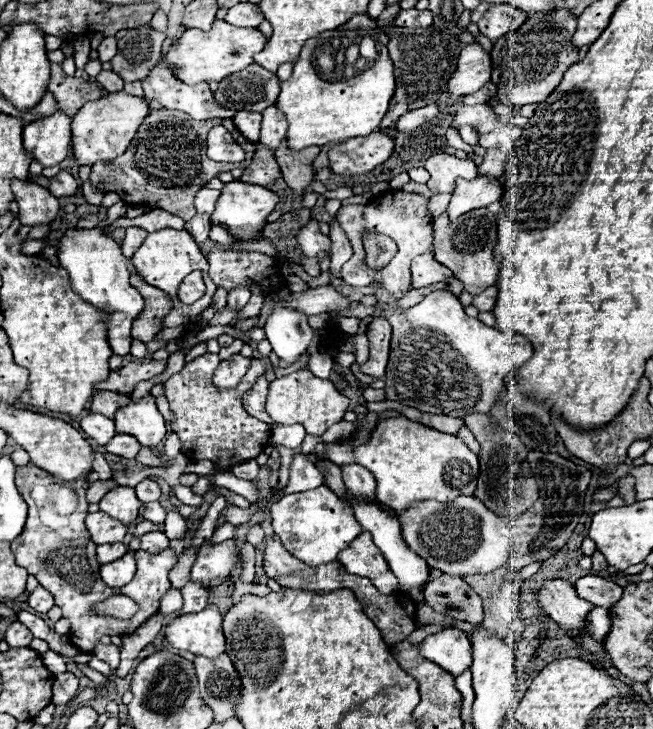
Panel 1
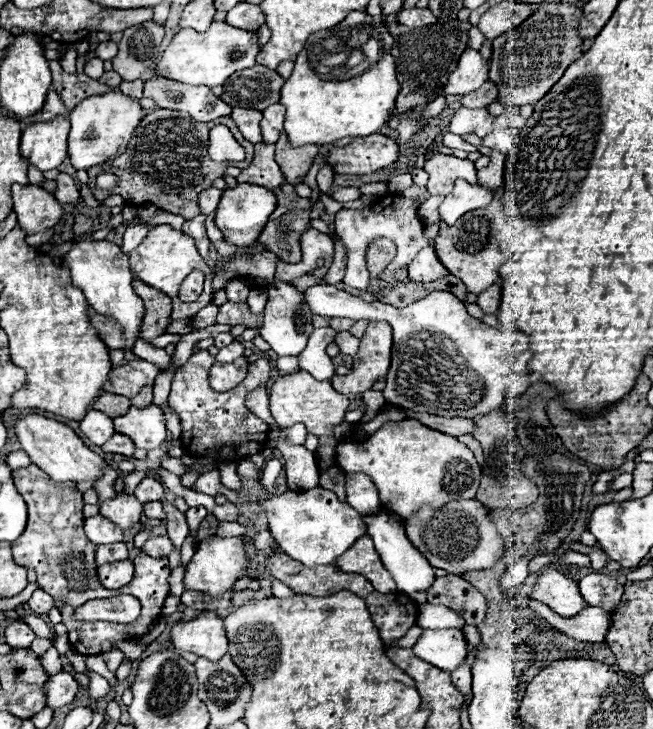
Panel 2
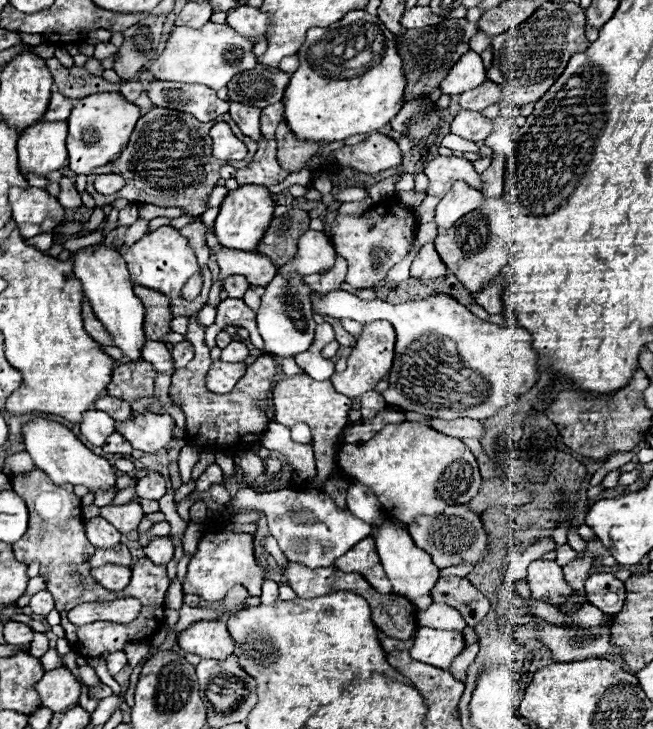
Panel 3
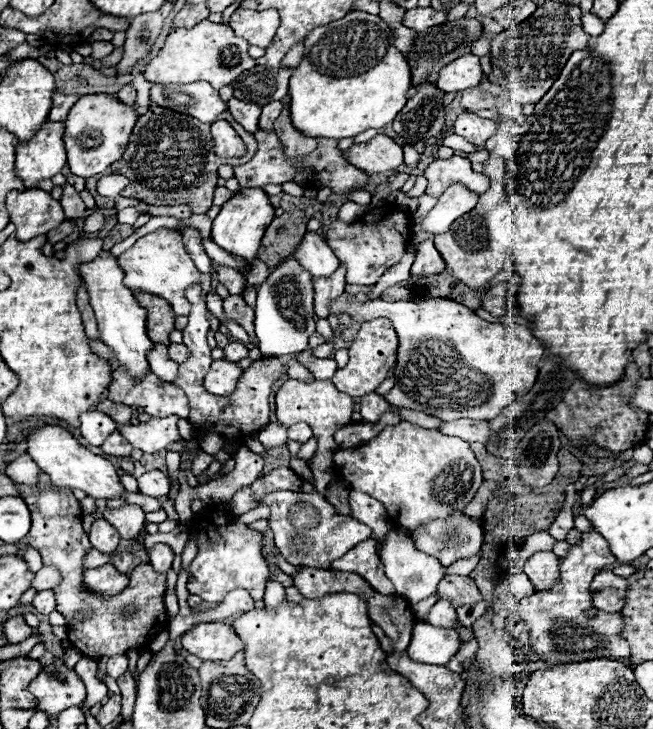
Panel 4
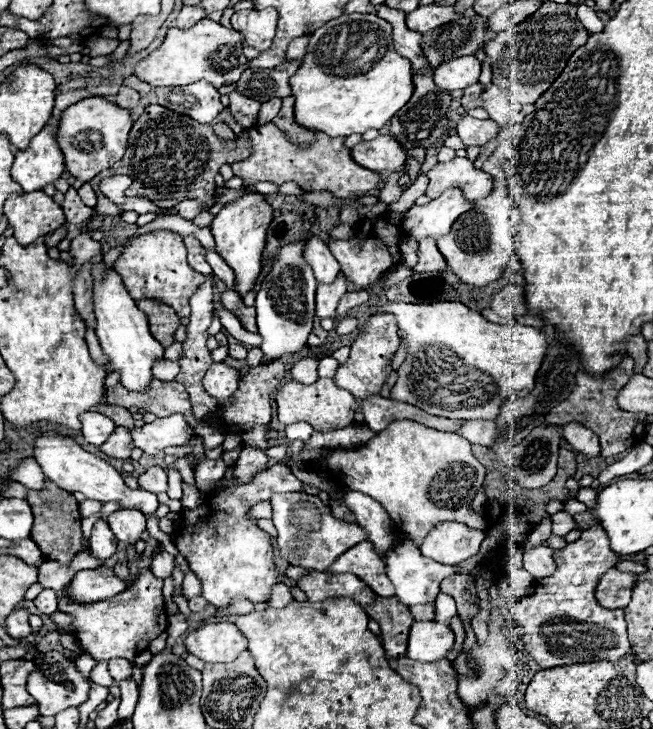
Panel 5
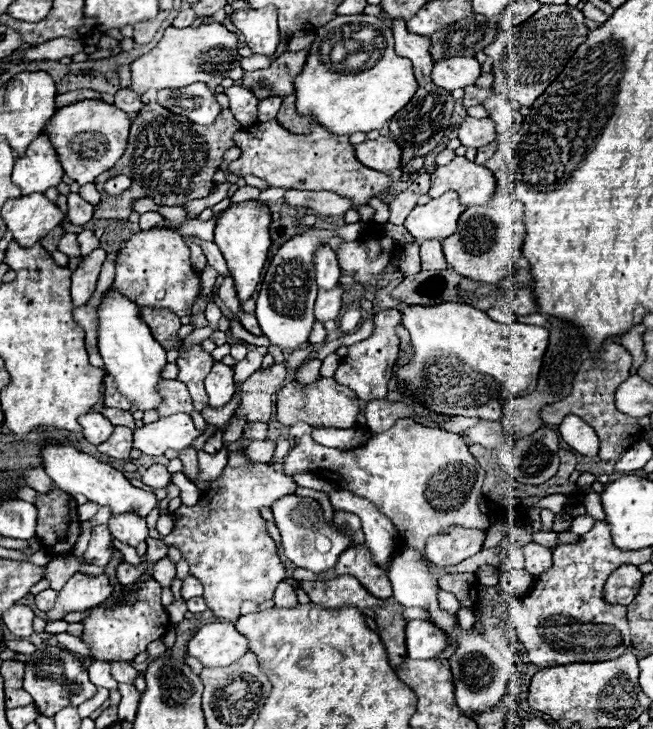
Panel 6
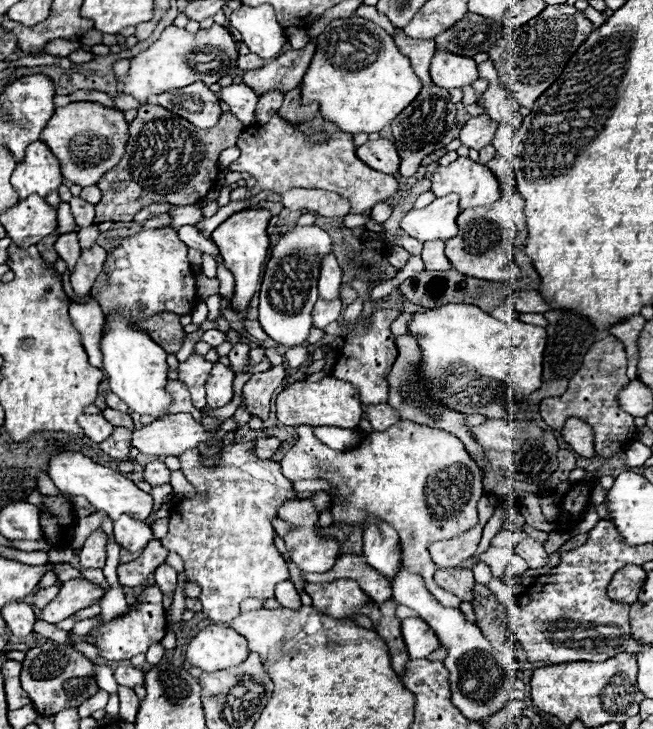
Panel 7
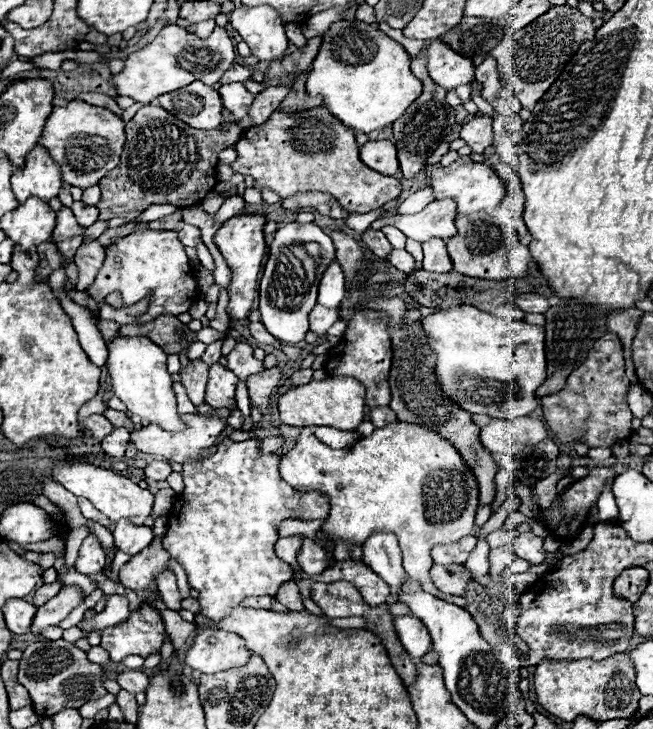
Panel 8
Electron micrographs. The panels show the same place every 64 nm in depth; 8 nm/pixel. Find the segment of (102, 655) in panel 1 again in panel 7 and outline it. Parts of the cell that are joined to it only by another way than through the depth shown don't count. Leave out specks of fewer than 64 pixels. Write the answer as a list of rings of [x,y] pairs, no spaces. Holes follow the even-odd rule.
[[[118,666],[114,670],[114,676],[120,686],[128,686],[128,688],[134,688],[136,684],[144,682],[144,674],[134,666]]]

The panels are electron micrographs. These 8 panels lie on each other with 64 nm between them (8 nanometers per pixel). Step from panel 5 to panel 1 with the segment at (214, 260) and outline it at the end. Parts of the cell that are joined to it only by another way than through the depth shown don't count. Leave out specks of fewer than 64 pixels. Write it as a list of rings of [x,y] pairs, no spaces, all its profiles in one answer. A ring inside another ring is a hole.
[[[238,288],[238,290],[234,290],[234,292],[228,292],[228,304],[226,304],[226,308],[232,310],[232,312],[234,312],[234,310],[240,312],[240,310],[246,306],[248,298],[250,298],[250,292],[248,292],[246,288]]]

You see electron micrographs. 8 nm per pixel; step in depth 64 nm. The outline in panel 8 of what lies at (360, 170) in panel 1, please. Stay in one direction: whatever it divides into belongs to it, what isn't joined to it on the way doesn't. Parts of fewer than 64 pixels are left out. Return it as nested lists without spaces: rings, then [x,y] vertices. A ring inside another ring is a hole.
[[[374,140],[366,142],[360,148],[360,160],[376,170],[382,172],[384,176],[396,176],[398,174],[398,158],[396,158],[396,148],[388,140]]]

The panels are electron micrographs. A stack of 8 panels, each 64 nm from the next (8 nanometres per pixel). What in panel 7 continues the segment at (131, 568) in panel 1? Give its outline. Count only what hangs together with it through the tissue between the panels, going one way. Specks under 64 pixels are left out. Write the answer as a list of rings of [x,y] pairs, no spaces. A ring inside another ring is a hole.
[[[86,578],[68,580],[60,586],[56,600],[52,600],[52,604],[48,604],[48,608],[44,608],[38,618],[48,624],[62,622],[64,618],[76,614],[78,610],[98,604],[104,598],[104,594],[106,594],[104,588]]]

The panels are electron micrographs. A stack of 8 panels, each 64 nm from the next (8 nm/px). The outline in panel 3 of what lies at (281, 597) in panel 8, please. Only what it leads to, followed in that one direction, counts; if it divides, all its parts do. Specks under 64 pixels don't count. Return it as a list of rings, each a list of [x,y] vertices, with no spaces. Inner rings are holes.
[[[264,580],[262,596],[260,596],[262,604],[272,604],[272,602],[276,602],[276,598],[278,598],[278,584],[272,580]]]

